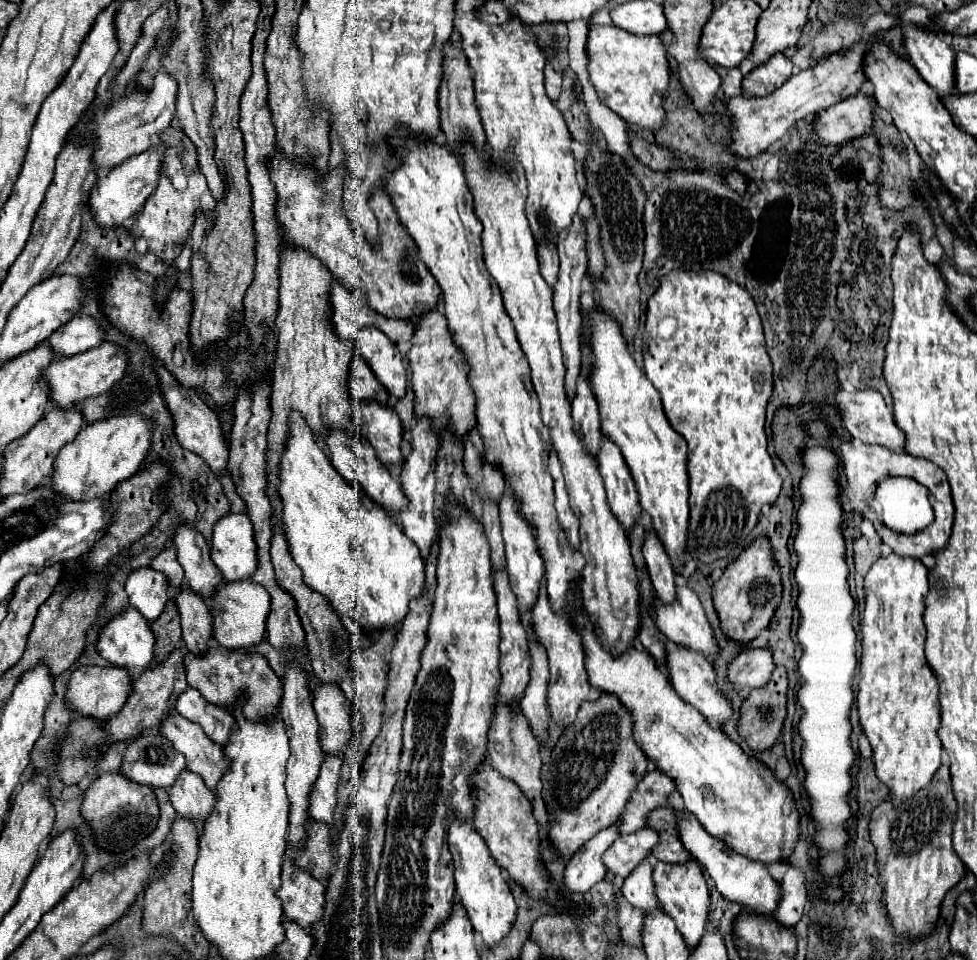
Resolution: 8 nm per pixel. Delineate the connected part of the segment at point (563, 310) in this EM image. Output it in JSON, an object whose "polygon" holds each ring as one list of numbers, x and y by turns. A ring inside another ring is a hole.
{"polygon":[[575,215,573,225,559,235,557,249,559,249,559,259,561,259,561,271,559,271,557,289,553,289,553,305,555,305,555,313,557,313,557,323,559,323,563,361,565,361,565,367,567,367,567,375,565,375,567,393,569,393,569,397,573,397,575,395,575,381,577,381,577,375,579,375,579,357,581,357,579,295,581,295,581,279,585,277,585,269,587,269,587,259,585,259,585,229,581,225,581,217,579,215]]}

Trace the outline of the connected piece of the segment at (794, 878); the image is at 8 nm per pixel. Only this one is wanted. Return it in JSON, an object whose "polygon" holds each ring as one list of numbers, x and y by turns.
{"polygon":[[789,867,781,881,781,903,775,911,775,919,781,925,795,925,807,903,807,879,805,871,799,867]]}

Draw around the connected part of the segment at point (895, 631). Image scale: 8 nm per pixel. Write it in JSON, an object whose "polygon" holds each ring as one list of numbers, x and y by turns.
{"polygon":[[881,557,865,575,865,611,861,621,863,653,859,663,859,691,857,707,861,727,869,737,877,777,889,787,895,805,911,799,919,789,927,787,933,773,941,765,941,739,937,729,941,725,939,681,925,657,925,597,929,595,929,569,919,559,909,557]]}

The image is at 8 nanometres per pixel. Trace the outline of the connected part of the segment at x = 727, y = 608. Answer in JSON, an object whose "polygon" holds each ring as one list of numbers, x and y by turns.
{"polygon":[[767,535,757,537,743,553,727,565,721,579,713,585,713,601,721,619,721,627,727,637,747,645,753,641,761,629,771,623,783,595,779,563,773,557,771,541]]}

